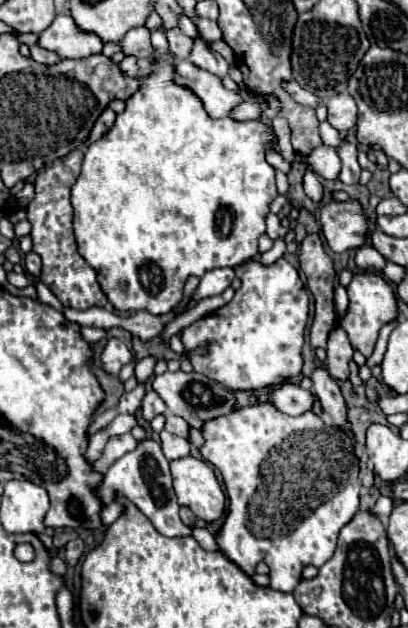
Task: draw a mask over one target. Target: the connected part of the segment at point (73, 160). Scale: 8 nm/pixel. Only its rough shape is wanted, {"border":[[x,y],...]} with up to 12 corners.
{"border":[[84,153],[36,173],[28,203],[40,281],[66,307],[106,307],[76,251],[70,187]]}

